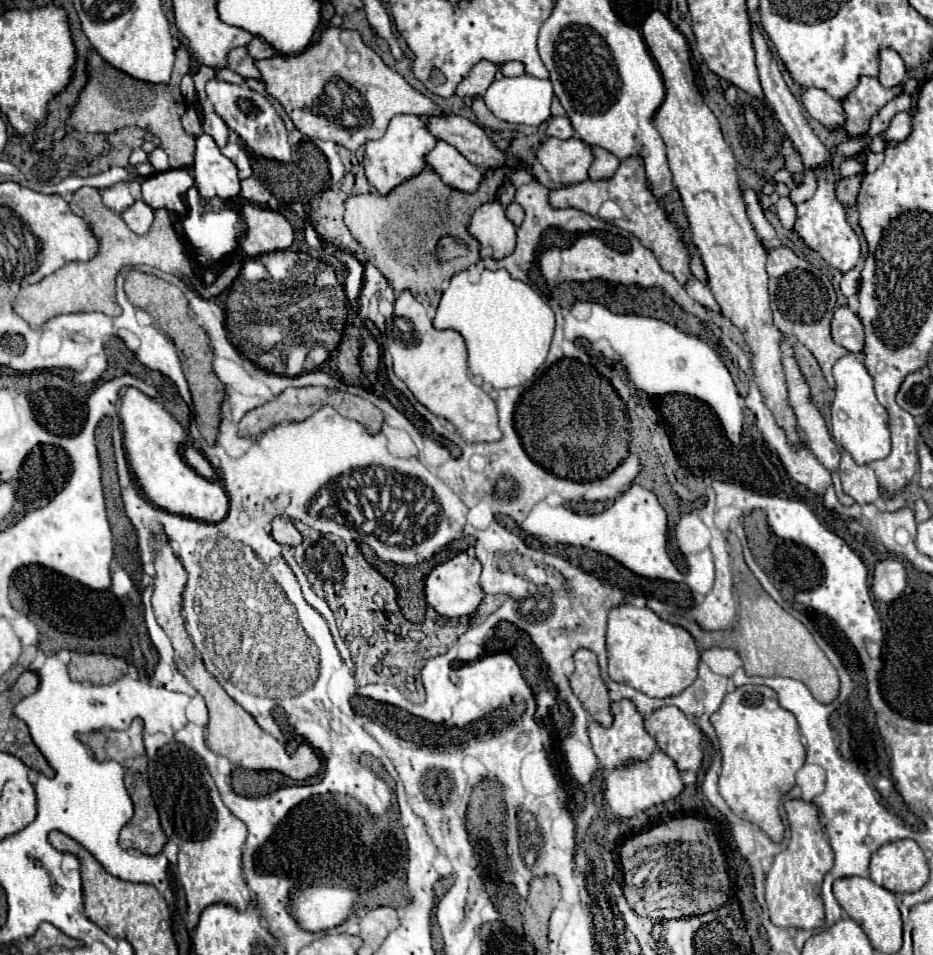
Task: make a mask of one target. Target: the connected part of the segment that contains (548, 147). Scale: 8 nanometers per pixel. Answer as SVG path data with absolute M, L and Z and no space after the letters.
M548 137L536 151L536 159L548 171L554 185L576 185L588 179L588 169L594 161L590 145L572 137L568 141Z

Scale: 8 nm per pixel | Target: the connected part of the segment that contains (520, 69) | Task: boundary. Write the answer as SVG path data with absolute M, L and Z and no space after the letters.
M512 61L512 63L504 63L502 65L502 73L506 77L518 77L518 75L526 75L526 69L520 61Z

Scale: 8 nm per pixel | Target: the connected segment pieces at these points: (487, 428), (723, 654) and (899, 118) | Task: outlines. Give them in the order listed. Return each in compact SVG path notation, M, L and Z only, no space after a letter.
M402 291L396 297L394 315L386 323L386 335L394 359L394 373L426 409L454 423L460 437L468 443L498 441L502 437L496 403L482 387L474 385L468 375L468 349L458 331L436 331L422 303L418 303L410 291Z
M712 647L706 649L702 653L702 661L714 669L714 673L724 675L724 677L732 677L734 671L742 665L744 669L744 661L738 657L738 653L734 649L724 649L724 647Z
M898 113L894 115L888 131L884 131L884 137L888 141L902 142L910 135L910 127L912 127L912 119L908 113Z

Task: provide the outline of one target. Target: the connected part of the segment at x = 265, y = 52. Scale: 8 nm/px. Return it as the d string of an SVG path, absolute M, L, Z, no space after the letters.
M254 37L254 41L250 41L250 45L246 45L246 49L250 49L250 57L254 57L254 59L266 59L266 57L276 55L276 51L258 37Z

